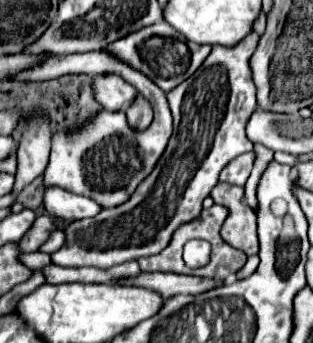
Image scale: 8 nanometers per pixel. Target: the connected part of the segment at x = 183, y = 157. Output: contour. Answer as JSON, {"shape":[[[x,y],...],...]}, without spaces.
{"shape":[[[244,38],[244,42],[238,42],[236,46],[212,46],[210,56],[202,62],[196,74],[192,74],[172,92],[168,92],[168,102],[174,116],[174,134],[168,142],[164,156],[156,164],[154,172],[138,186],[138,190],[132,194],[132,198],[126,204],[116,208],[106,208],[92,218],[70,222],[64,228],[66,234],[64,246],[50,254],[52,264],[94,266],[106,270],[128,260],[138,260],[142,256],[158,254],[168,246],[174,230],[178,230],[180,224],[188,224],[192,218],[200,214],[202,200],[218,184],[220,170],[238,154],[252,152],[254,148],[254,144],[244,134],[244,126],[248,122],[248,116],[256,110],[256,86],[252,82],[252,72],[248,66],[248,60],[256,50],[256,44],[258,38]]]}

